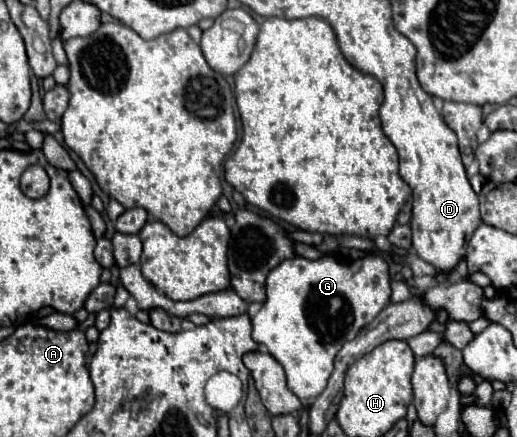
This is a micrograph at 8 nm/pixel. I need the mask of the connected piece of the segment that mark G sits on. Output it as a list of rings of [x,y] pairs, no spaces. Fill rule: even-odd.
[[[329,254],[317,260],[293,256],[269,272],[265,288],[267,288],[267,300],[263,302],[261,310],[251,318],[253,340],[257,344],[263,344],[267,352],[283,366],[289,390],[301,400],[313,400],[323,392],[333,372],[335,356],[341,350],[343,342],[353,340],[361,330],[361,326],[373,322],[373,318],[389,302],[391,276],[385,258],[379,254],[367,254],[351,262],[339,262]]]

